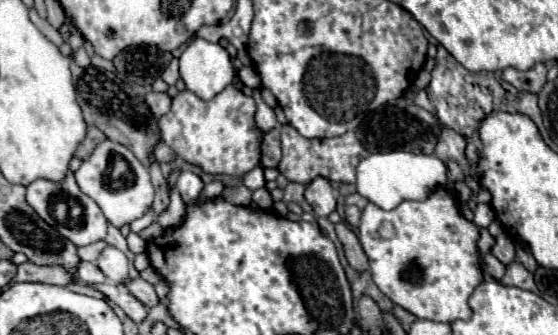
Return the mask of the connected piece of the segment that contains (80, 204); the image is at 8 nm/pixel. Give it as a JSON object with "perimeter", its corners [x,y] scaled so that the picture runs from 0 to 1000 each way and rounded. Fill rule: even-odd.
{"perimeter":[[[122,516],[122,528],[118,528],[115,546],[93,546],[93,540],[82,540],[82,534],[68,534],[65,546],[50,552],[50,564],[47,564],[47,594],[50,594],[54,618],[57,618],[90,678],[97,678],[108,701],[115,701],[115,707],[118,707],[122,719],[129,719],[136,737],[151,737],[151,731],[161,731],[161,725],[179,719],[179,713],[190,707],[190,678],[194,678],[190,648],[183,642],[179,618],[176,618],[158,582],[151,582],[151,576],[143,570],[143,558],[140,558],[140,546],[136,546],[136,534],[133,534],[129,516]],[[104,606],[111,606],[111,612],[122,618],[118,648],[115,648],[111,660],[100,654],[100,642],[97,642],[97,624],[100,624]]]}

